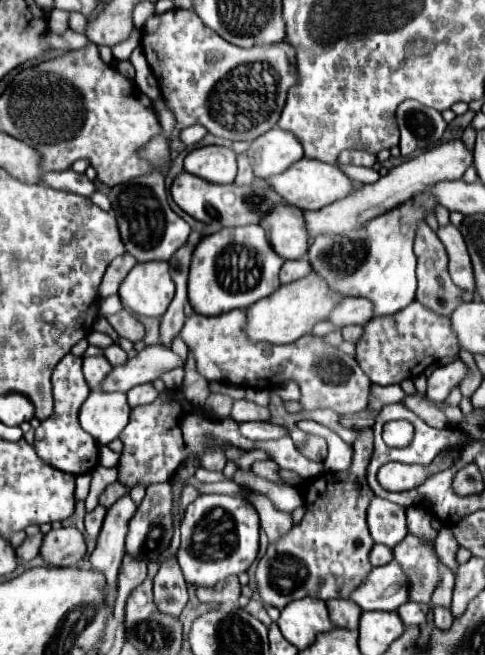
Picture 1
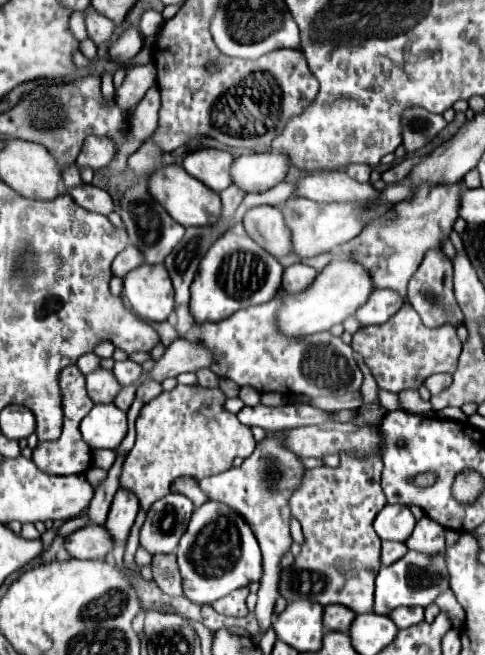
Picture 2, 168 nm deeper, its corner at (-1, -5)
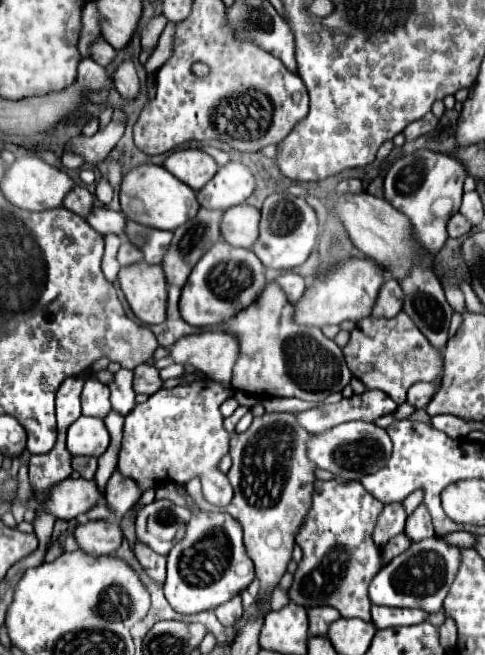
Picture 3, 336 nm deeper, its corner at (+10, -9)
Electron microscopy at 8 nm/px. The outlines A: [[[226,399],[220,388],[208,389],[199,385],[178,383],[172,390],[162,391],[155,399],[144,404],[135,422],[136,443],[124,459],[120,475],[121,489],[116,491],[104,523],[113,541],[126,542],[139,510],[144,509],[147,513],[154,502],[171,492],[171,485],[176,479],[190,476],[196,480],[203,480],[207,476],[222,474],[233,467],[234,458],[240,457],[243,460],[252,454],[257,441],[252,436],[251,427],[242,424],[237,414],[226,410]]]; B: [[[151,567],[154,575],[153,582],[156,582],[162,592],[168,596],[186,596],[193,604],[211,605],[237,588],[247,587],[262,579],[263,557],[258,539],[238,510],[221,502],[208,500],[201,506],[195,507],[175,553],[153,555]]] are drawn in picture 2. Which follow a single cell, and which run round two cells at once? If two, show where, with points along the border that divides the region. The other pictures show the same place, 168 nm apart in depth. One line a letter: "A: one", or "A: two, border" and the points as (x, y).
A: two, border (121, 489), (126, 488), (132, 492), (141, 508)
B: two, border (175, 553), (179, 574), (183, 595)

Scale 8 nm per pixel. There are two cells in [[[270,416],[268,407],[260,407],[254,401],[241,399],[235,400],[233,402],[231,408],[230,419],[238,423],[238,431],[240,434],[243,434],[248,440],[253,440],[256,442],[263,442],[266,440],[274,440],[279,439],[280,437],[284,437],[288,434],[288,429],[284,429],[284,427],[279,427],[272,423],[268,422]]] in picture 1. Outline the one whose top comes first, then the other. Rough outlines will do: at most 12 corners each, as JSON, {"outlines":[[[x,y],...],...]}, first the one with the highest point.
{"outlines":[[[235,400],[230,419],[237,423],[266,421],[268,407],[254,401]],[[266,421],[238,423],[248,440],[279,439],[288,429]]]}

